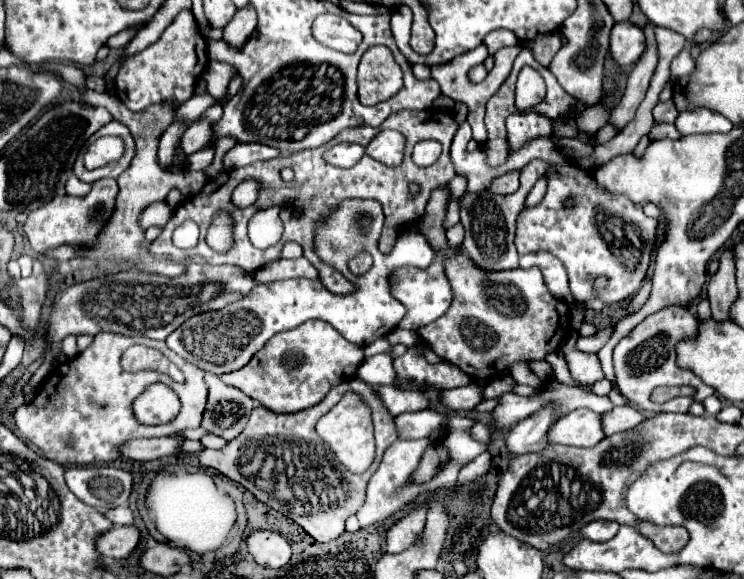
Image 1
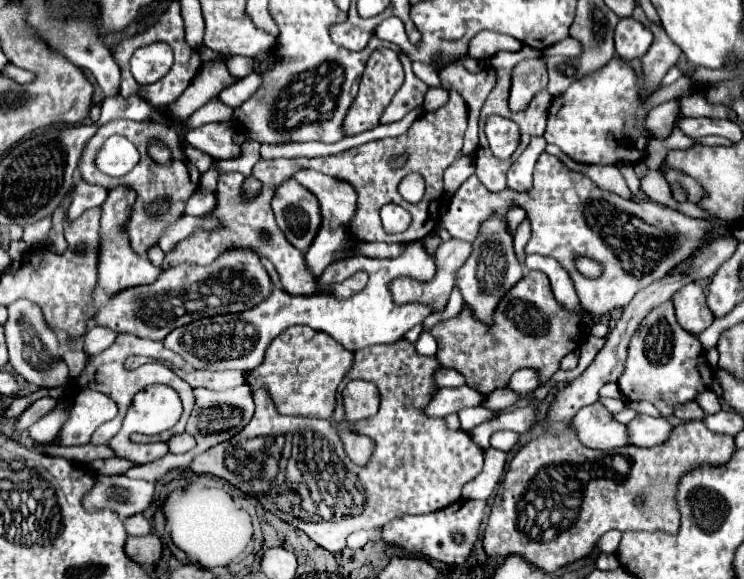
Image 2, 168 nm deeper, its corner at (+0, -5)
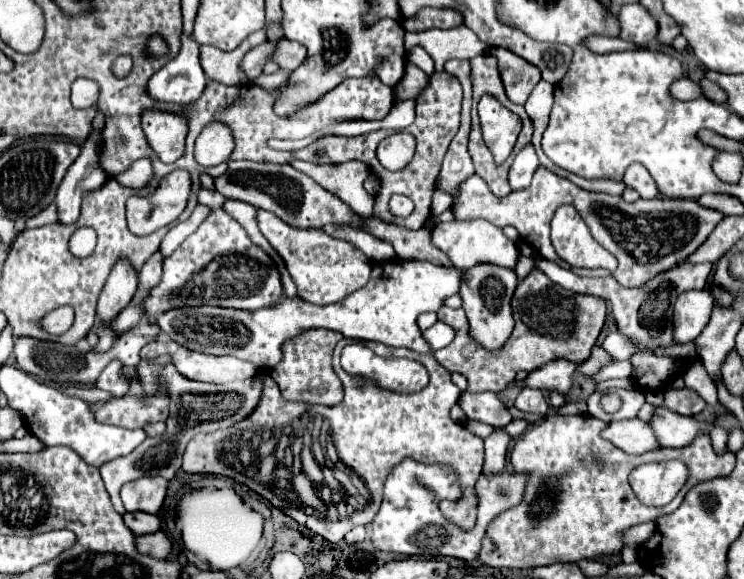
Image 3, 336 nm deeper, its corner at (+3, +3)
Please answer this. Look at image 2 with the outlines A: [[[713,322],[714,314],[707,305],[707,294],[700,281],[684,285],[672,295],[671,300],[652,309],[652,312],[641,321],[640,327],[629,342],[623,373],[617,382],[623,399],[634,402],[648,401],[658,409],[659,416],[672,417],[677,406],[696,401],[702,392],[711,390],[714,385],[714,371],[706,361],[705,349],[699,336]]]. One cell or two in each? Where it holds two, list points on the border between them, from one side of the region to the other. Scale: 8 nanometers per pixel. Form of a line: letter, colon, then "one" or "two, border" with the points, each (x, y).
A: two, border (671, 300), (677, 322), (698, 336)

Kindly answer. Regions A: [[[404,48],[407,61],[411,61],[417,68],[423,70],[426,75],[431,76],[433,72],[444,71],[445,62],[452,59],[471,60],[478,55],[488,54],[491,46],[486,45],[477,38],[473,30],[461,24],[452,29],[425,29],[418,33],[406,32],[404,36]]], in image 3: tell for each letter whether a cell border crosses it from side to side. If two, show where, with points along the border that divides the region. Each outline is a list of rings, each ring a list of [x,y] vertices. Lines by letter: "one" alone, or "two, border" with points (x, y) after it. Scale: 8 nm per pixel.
A: two, border (406, 50), (414, 44), (418, 44), (433, 59), (434, 70)

